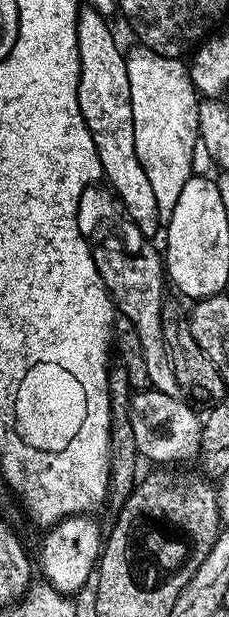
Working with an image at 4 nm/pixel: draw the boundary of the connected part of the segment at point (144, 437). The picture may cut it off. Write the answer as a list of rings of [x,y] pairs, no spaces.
[[[139,389],[131,396],[131,424],[133,437],[137,440],[137,449],[144,460],[151,465],[175,465],[178,459],[185,455],[194,456],[199,449],[201,433],[203,432],[203,419],[198,415],[196,408],[190,402],[182,401],[176,395],[161,393],[154,389]]]

